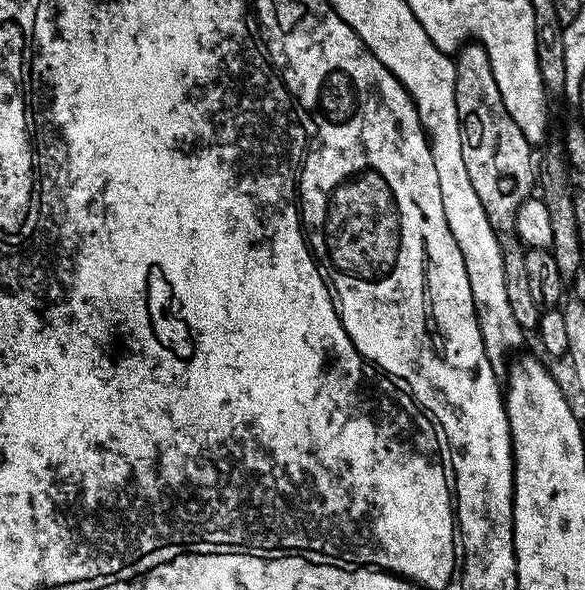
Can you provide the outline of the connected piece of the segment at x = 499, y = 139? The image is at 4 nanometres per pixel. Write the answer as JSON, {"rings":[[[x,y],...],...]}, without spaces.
{"rings":[[[473,41],[456,52],[455,105],[457,120],[461,123],[461,144],[463,145],[463,161],[467,164],[467,177],[471,177],[471,185],[475,185],[475,193],[483,205],[489,218],[491,229],[496,233],[501,246],[501,260],[505,274],[507,289],[507,305],[519,321],[522,332],[536,332],[539,327],[539,308],[535,297],[531,297],[531,281],[527,277],[526,248],[517,237],[517,211],[525,204],[525,200],[534,194],[533,191],[533,151],[534,148],[523,137],[519,125],[507,113],[507,105],[503,105],[503,93],[499,93],[499,85],[495,85],[495,73],[489,64],[489,55],[481,44]]]}

